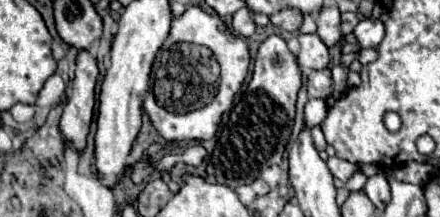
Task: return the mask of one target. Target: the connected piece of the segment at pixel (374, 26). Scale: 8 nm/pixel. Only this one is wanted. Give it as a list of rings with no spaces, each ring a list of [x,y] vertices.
[[[370,19],[360,21],[360,23],[356,25],[356,29],[354,29],[354,35],[356,35],[358,45],[360,45],[362,49],[378,47],[380,41],[382,41],[382,37],[384,37],[384,33],[386,33],[384,23],[382,23],[382,21],[370,21]]]

